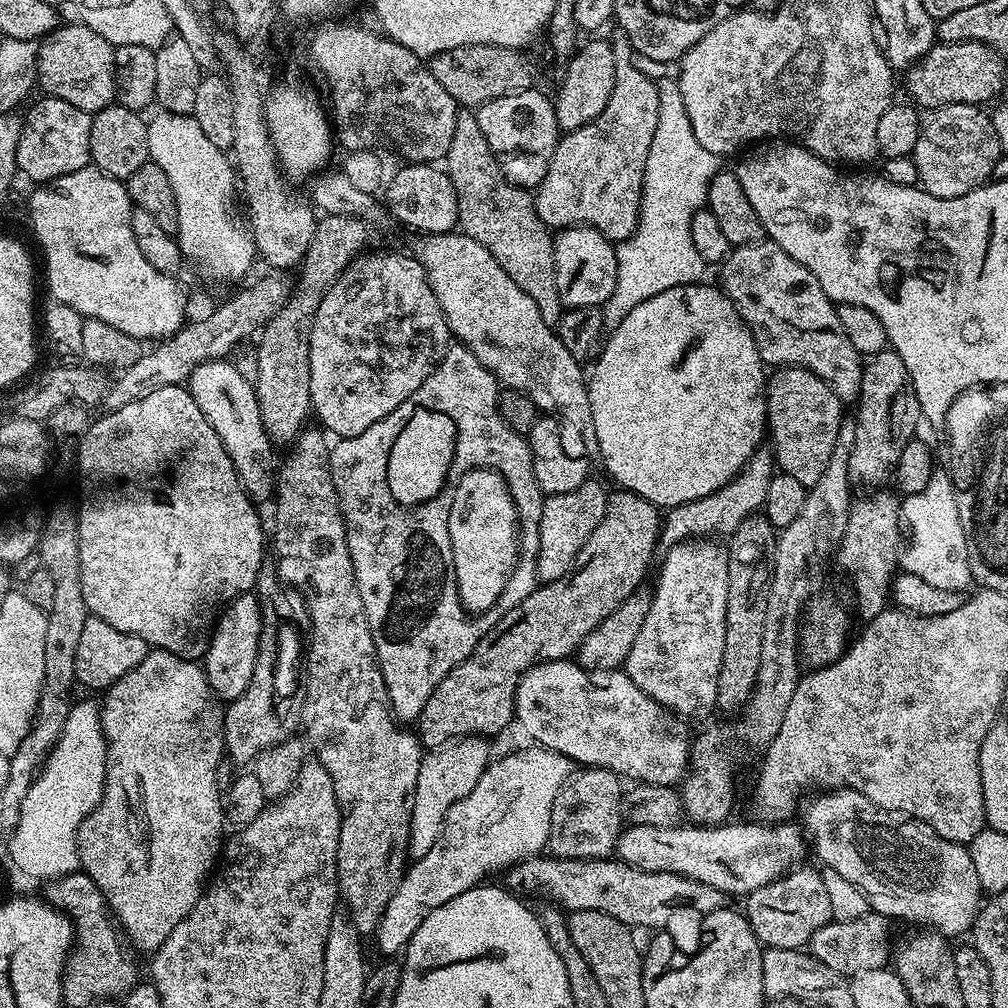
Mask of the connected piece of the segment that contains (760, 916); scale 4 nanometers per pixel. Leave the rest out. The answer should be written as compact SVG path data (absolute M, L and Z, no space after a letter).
M797 866L774 882L749 892L746 897L746 915L761 945L770 948L803 949L812 935L832 920L830 897L817 869Z

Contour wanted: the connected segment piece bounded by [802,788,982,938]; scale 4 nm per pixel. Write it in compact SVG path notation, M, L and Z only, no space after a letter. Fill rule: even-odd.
M834 788L813 796L816 797L809 802L802 819L811 851L814 856L816 852L824 868L838 870L846 882L857 884L868 899L871 911L893 921L917 920L920 923L917 925L941 932L946 938L960 936L963 932L965 935L976 923L976 915L982 907L982 889L965 845L942 838L926 822L870 802L863 792L855 792L853 788Z

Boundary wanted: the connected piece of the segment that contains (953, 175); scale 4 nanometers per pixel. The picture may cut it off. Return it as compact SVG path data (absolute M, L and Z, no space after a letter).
M951 104L923 113L918 142L912 151L918 166L919 187L943 200L970 194L992 180L994 166L1001 158L991 115L974 104Z

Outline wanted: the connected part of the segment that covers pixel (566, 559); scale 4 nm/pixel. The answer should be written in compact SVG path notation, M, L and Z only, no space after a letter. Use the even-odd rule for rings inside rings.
M595 478L584 480L578 490L566 490L566 494L545 495L542 522L538 526L538 581L549 584L555 580L563 580L571 573L582 546L586 546L586 538L594 534L594 526L598 526L598 522L602 522L602 514L606 514L608 497L609 493L604 492L603 486Z

